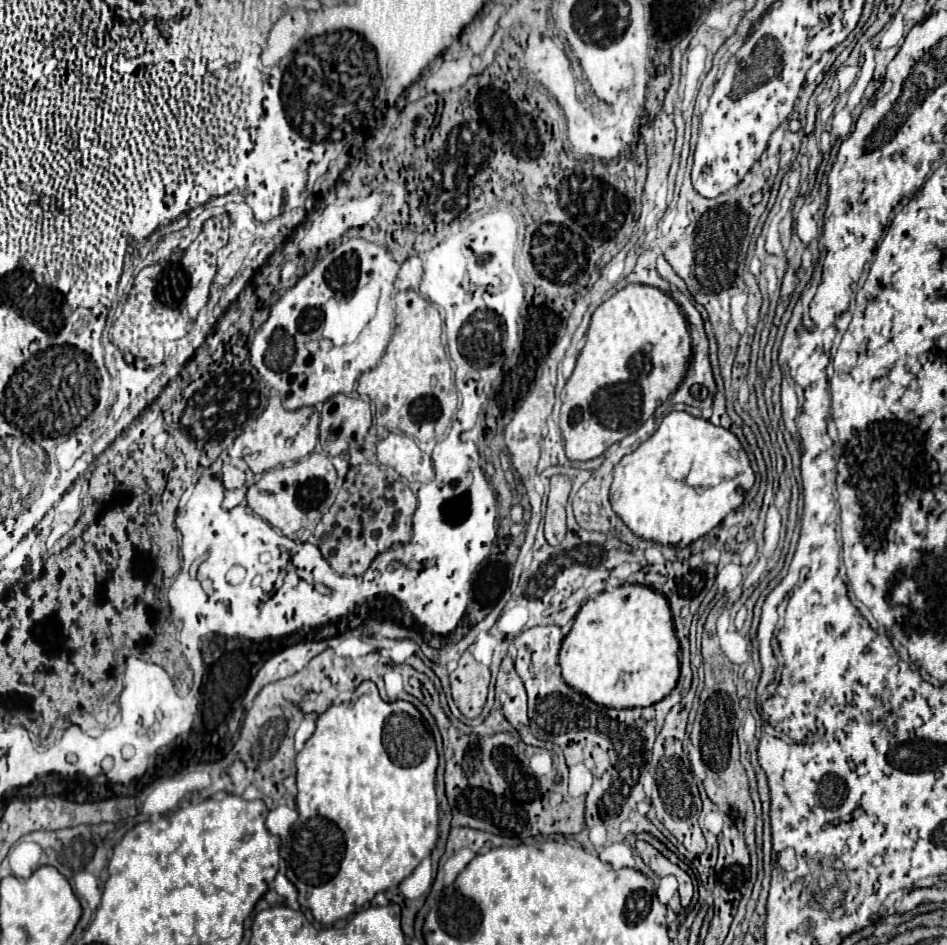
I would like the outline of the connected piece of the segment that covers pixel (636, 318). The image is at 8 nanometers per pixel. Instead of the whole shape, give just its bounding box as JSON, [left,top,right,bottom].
[561,285,691,461]

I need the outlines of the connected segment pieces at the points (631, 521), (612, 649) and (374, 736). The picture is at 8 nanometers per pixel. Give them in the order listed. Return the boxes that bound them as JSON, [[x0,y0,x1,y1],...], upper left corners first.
[[609,411,755,547],[559,585,679,709],[287,681,439,925]]

